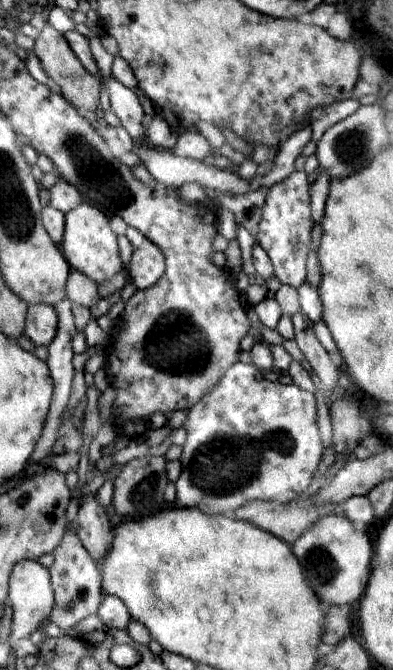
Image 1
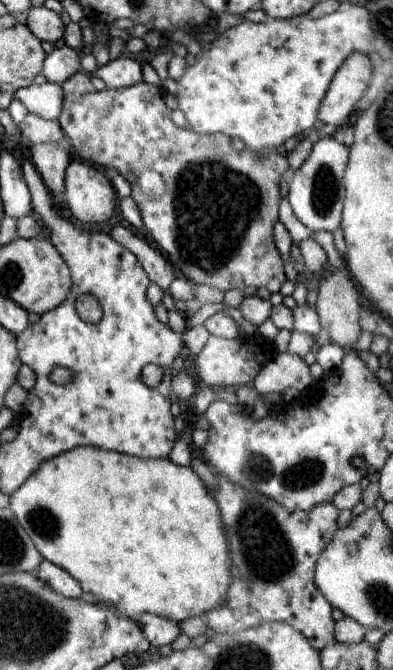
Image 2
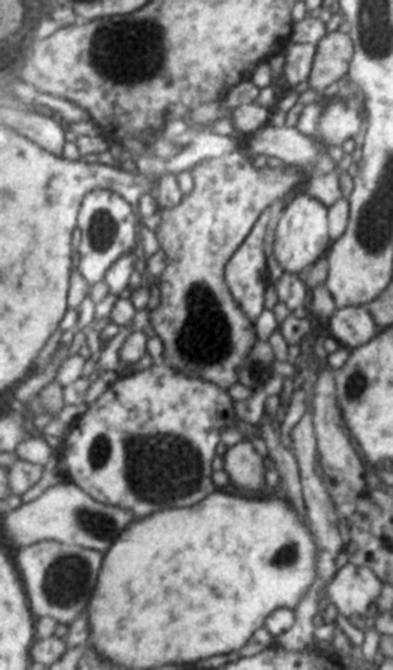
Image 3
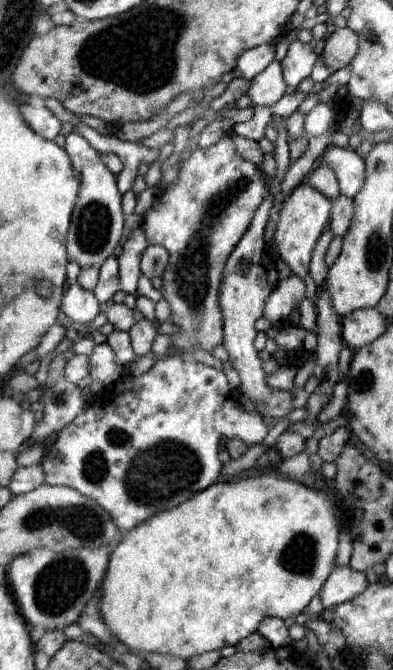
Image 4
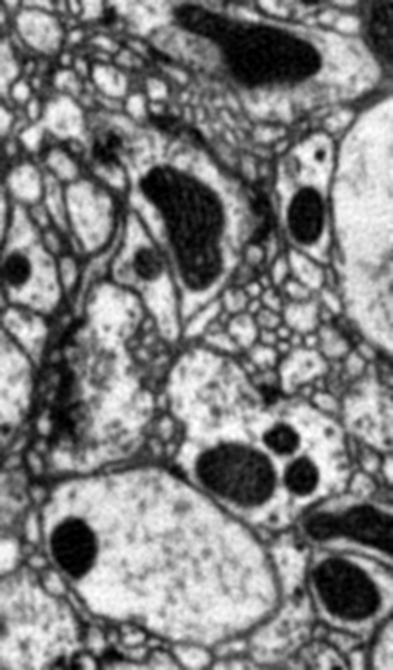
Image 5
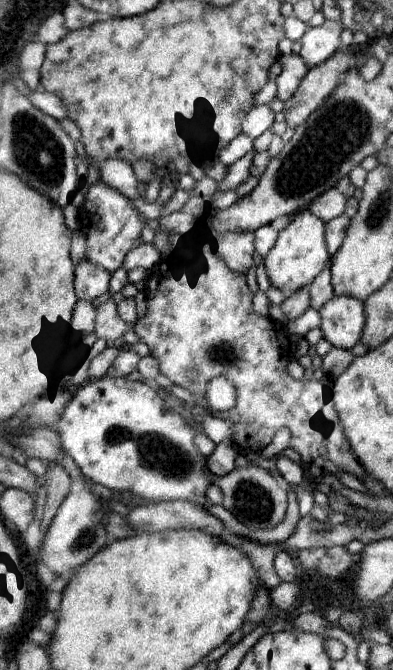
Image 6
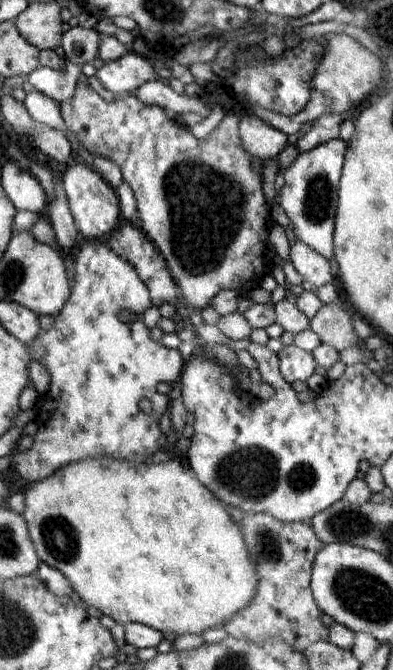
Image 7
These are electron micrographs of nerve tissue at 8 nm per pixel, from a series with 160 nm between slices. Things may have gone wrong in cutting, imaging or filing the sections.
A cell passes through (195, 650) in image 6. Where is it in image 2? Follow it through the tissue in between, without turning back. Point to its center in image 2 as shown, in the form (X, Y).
(147, 536)

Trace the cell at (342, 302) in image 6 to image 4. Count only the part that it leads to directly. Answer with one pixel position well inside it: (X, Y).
(361, 327)

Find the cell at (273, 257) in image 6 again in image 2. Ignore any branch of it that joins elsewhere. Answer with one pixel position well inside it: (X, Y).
(88, 194)

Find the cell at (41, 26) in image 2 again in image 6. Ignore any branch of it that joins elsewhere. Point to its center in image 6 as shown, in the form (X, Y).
(321, 81)

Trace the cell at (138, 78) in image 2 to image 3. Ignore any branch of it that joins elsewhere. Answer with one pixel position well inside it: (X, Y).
(299, 57)

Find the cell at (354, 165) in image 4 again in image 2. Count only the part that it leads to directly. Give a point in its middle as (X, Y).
(17, 199)

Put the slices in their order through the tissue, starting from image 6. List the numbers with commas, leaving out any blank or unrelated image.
6, 1, 3, 4, 5, 7, 2

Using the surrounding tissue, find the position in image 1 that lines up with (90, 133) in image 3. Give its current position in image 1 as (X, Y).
(302, 133)

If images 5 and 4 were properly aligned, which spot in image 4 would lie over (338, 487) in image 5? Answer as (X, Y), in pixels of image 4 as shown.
(54, 487)

